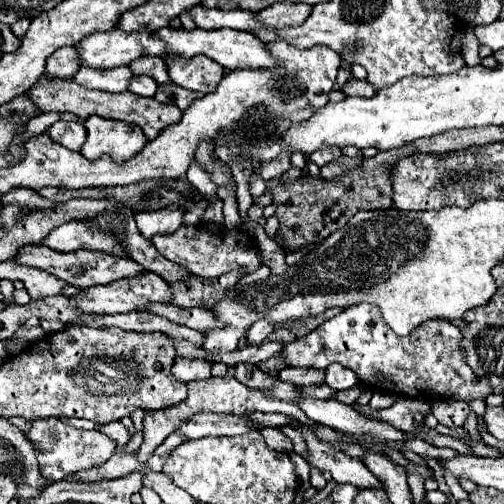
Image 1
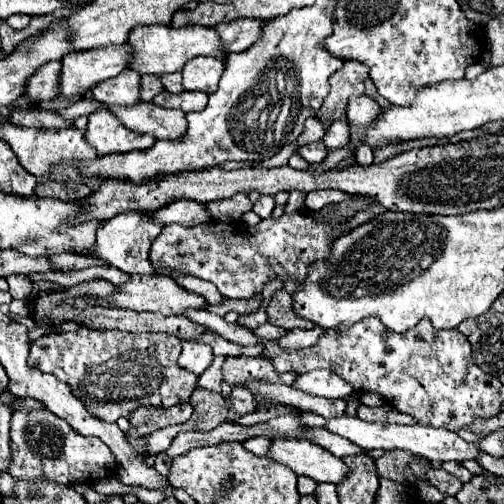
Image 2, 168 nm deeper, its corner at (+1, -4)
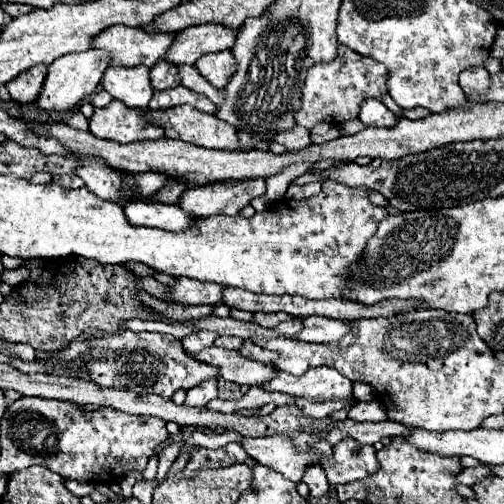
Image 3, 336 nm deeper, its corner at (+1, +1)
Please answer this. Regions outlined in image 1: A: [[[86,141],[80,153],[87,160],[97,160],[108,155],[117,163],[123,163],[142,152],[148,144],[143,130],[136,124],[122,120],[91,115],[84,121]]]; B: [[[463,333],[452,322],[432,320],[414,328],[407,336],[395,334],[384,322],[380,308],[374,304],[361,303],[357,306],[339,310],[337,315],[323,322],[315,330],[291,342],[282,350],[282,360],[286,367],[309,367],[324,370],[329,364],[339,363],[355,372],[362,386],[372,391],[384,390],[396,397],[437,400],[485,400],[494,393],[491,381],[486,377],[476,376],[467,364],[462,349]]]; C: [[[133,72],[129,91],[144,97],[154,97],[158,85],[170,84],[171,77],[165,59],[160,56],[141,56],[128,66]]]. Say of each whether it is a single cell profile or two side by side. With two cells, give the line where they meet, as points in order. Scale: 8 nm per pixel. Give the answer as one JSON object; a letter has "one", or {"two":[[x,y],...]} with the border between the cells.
{"A":"one","B":"one","C":{"two":[[133,75],[148,75],[158,84]]}}

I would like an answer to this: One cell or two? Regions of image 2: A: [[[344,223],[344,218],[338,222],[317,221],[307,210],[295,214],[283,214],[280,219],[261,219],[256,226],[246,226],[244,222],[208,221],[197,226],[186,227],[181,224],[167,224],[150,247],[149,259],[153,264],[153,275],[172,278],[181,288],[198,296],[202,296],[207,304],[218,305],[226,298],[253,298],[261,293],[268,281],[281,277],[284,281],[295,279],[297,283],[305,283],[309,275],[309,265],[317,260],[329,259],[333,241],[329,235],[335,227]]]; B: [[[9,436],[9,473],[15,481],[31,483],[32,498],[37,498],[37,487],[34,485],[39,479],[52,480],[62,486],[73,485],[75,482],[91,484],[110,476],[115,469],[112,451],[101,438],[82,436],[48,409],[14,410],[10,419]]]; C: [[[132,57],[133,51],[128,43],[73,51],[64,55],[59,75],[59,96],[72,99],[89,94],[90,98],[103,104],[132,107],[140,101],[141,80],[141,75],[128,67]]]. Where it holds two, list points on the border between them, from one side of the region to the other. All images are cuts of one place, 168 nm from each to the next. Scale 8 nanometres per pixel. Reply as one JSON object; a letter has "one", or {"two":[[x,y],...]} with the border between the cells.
{"A":{"two":[[153,265],[162,265],[171,270],[189,273],[206,279],[224,298]]},"B":"one","C":{"two":[[127,67],[116,75],[96,83],[90,89],[89,94]]}}

